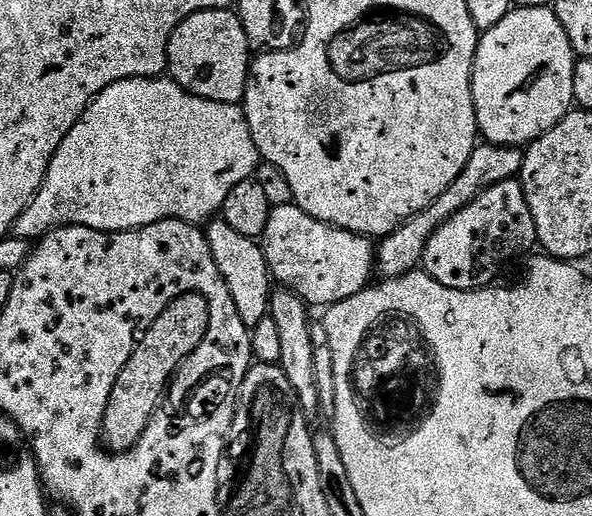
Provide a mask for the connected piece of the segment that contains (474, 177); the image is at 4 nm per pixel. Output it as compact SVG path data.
M476 144L473 155L469 155L469 163L465 163L457 179L453 179L453 183L449 183L449 187L445 187L445 191L441 191L441 195L433 199L433 203L429 203L429 207L417 211L417 215L410 217L403 226L394 229L378 242L378 272L383 272L384 278L406 278L410 274L407 273L410 269L418 270L425 247L437 231L437 227L441 227L450 217L457 215L457 211L469 207L487 189L493 188L494 185L503 185L506 181L516 180L523 169L523 155L524 150L514 145Z

